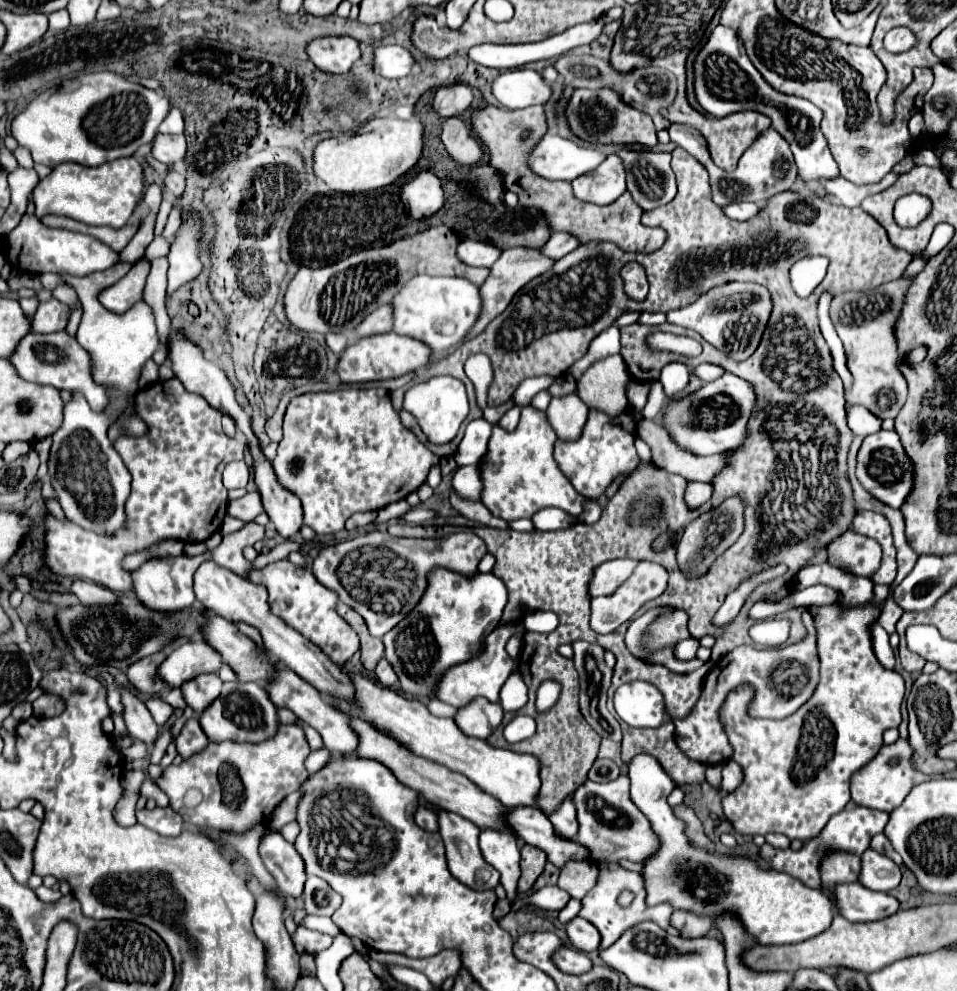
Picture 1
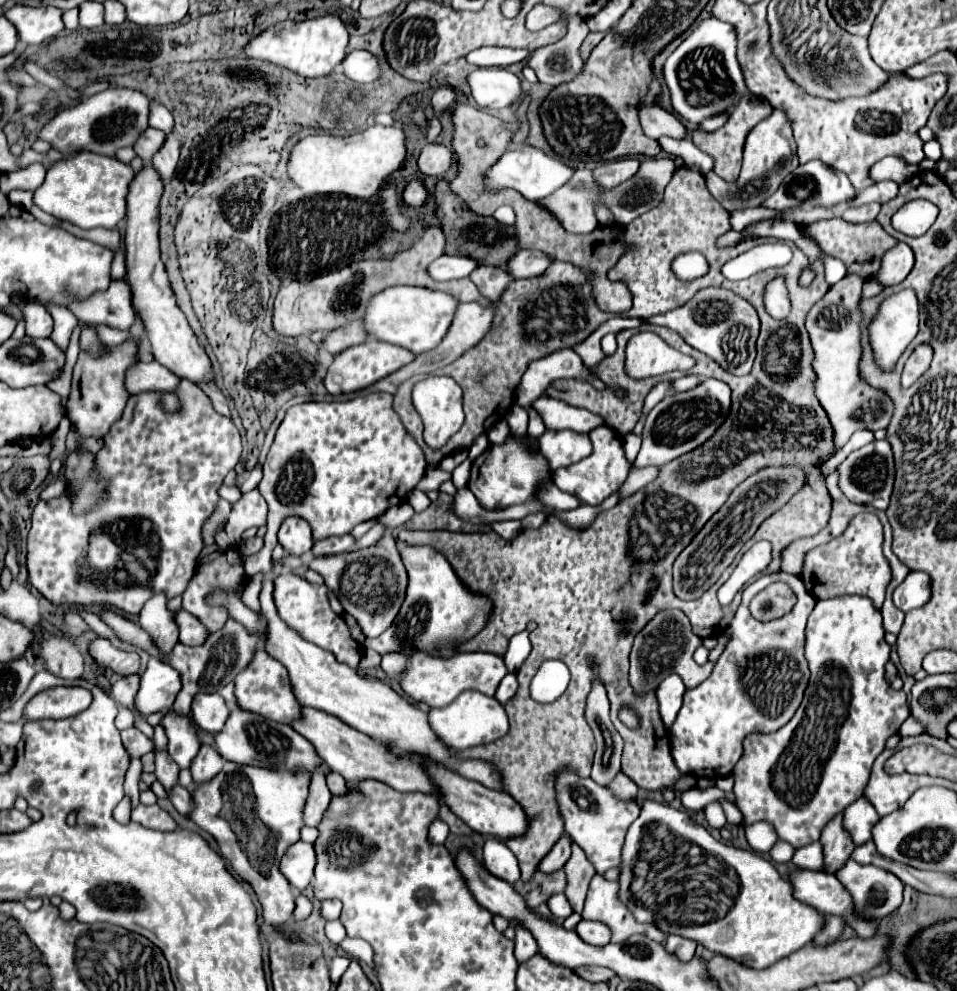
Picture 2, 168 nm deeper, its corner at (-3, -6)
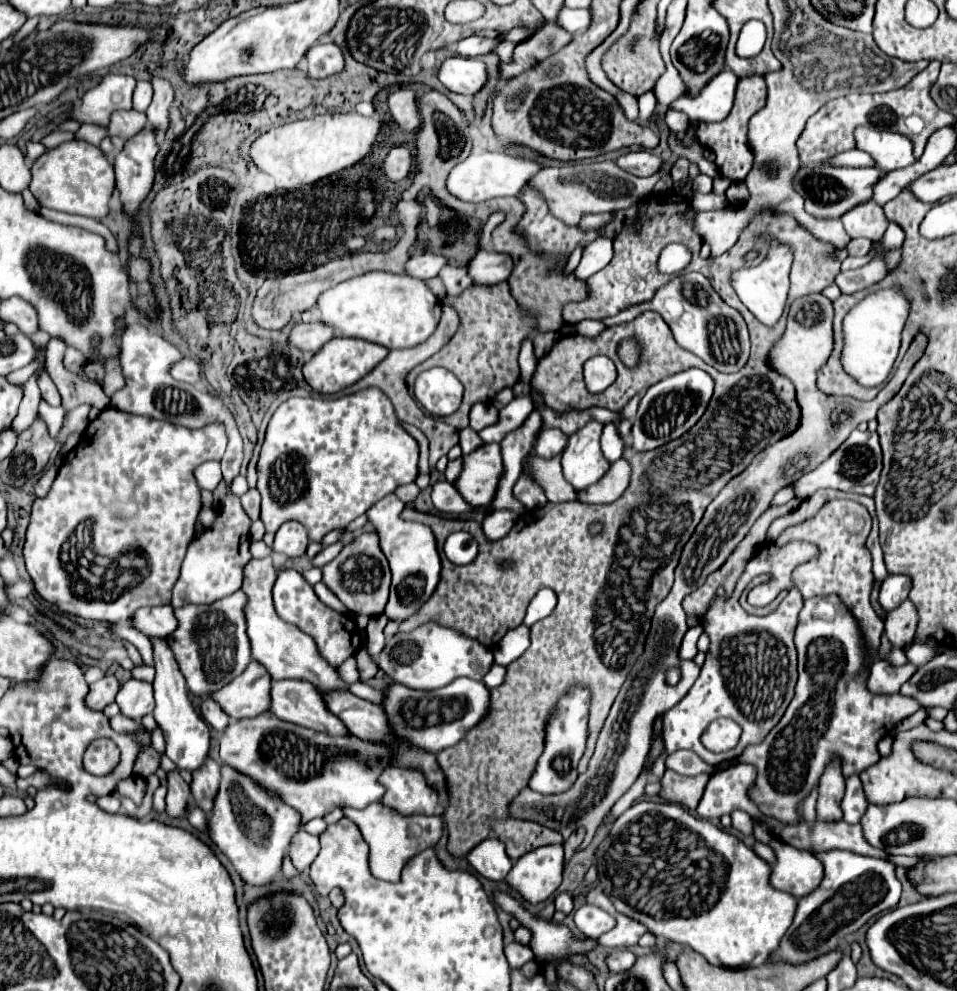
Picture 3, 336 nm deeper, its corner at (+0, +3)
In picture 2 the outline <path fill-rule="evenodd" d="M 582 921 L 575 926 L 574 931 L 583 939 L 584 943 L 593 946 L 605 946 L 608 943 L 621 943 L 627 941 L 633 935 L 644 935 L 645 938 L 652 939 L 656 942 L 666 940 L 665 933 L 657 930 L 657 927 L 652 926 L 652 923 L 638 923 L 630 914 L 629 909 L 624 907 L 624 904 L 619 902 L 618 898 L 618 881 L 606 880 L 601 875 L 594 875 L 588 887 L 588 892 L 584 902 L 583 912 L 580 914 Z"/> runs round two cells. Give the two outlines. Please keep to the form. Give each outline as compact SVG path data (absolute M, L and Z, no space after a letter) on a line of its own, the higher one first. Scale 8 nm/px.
M594 875L588 887L584 902L582 920L602 921L611 929L611 942L621 943L633 935L644 935L656 942L666 940L665 933L657 930L652 923L638 923L629 909L619 902L618 881L606 880Z
M582 920L575 926L574 931L583 939L584 943L593 946L605 946L611 942L612 932L602 921Z

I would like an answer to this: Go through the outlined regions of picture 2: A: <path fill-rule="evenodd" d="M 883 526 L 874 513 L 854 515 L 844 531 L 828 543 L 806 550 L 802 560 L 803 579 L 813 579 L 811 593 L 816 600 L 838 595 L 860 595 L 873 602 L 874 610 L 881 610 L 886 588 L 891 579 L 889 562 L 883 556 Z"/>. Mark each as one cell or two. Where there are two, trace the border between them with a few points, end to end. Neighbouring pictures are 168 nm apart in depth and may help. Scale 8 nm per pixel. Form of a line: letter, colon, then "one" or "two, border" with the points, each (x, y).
A: one

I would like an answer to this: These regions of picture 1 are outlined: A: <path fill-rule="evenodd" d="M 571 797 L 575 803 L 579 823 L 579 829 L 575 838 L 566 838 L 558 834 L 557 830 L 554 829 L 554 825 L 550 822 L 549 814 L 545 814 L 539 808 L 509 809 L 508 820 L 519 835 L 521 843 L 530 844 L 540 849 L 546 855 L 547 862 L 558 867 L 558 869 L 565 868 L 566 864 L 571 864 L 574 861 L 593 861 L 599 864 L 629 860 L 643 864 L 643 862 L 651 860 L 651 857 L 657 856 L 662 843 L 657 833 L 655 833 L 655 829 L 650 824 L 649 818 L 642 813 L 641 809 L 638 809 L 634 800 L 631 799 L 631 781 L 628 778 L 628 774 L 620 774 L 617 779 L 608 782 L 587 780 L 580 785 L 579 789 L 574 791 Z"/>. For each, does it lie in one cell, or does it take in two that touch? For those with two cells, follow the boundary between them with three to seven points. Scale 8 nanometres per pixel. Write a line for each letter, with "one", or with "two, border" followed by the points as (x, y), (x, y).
A: two, border (574, 840), (580, 841), (584, 845), (589, 851), (592, 860)

